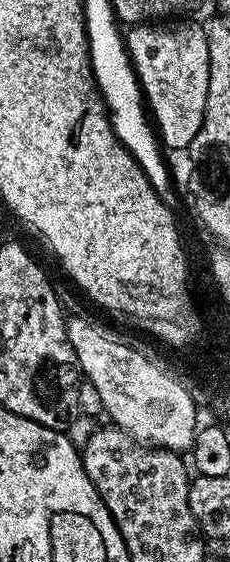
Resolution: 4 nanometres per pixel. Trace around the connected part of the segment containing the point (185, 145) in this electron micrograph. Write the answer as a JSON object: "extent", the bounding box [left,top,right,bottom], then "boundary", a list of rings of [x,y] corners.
{"extent":[125,22,209,150],"boundary":[[[148,22],[146,24],[136,24],[130,29],[131,32],[126,33],[125,43],[128,52],[130,53],[131,63],[134,65],[135,74],[138,76],[138,81],[141,85],[142,95],[145,97],[146,103],[149,105],[150,115],[153,117],[154,127],[157,129],[157,136],[164,145],[166,143],[171,148],[183,148],[183,150],[190,149],[193,138],[197,138],[197,130],[201,130],[201,122],[205,118],[205,102],[209,94],[209,46],[207,45],[207,34],[202,27],[194,28],[191,24],[183,24],[180,28],[163,28],[167,26],[160,26],[155,22]]]}

